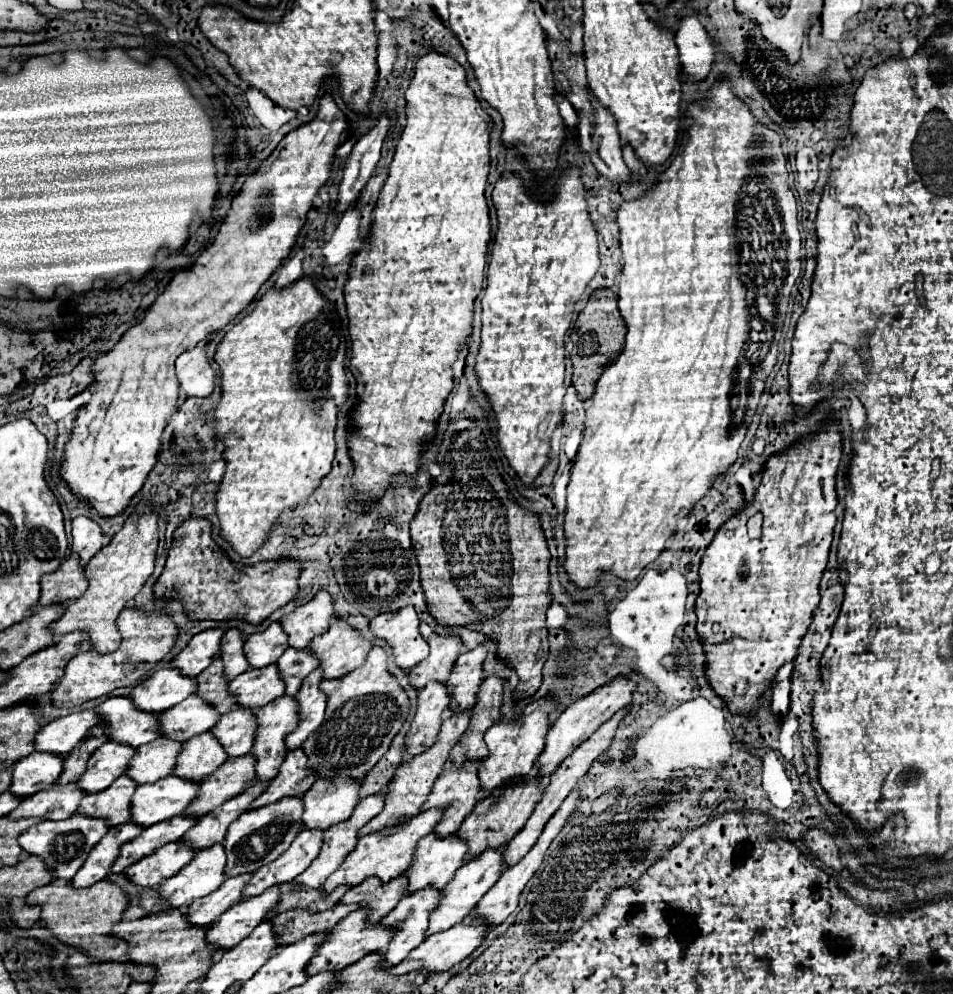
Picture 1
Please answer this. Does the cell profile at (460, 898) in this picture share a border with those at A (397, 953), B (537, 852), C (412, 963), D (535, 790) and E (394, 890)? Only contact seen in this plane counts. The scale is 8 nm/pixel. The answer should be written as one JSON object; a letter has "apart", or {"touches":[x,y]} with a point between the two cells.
{"A":{"touches":[430,913]},"B":{"touches":[488,891]},"C":{"touches":[448,928]},"D":{"touches":[483,851]},"E":"apart"}

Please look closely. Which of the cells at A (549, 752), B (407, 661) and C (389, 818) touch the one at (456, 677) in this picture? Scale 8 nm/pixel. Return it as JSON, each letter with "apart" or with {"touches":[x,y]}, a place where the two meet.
{"A":"apart","B":"apart","C":{"touches":[460,711]}}

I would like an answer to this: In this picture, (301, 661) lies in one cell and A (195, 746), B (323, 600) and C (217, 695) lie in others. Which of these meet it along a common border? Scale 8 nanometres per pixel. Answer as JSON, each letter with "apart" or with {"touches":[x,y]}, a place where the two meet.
{"A":"apart","B":{"touches":[297,648]},"C":"apart"}

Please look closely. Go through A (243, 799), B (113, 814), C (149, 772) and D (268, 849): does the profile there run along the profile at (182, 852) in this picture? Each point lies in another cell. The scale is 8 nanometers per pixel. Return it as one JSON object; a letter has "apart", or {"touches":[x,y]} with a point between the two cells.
{"A":{"touches":[187,846]},"B":"apart","C":"apart","D":"apart"}

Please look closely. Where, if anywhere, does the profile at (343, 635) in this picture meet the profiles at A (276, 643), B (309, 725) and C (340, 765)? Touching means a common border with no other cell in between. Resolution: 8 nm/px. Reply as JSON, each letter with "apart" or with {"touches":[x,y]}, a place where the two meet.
{"A":"apart","B":{"touches":[321,672]},"C":{"touches":[351,670]}}

